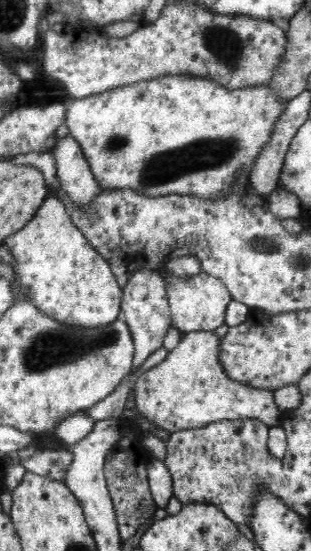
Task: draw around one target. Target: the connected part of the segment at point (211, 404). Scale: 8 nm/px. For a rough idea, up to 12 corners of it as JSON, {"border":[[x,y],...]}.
{"border":[[185,333],[133,388],[138,416],[173,434],[284,417],[274,392],[231,380],[221,337]]}

